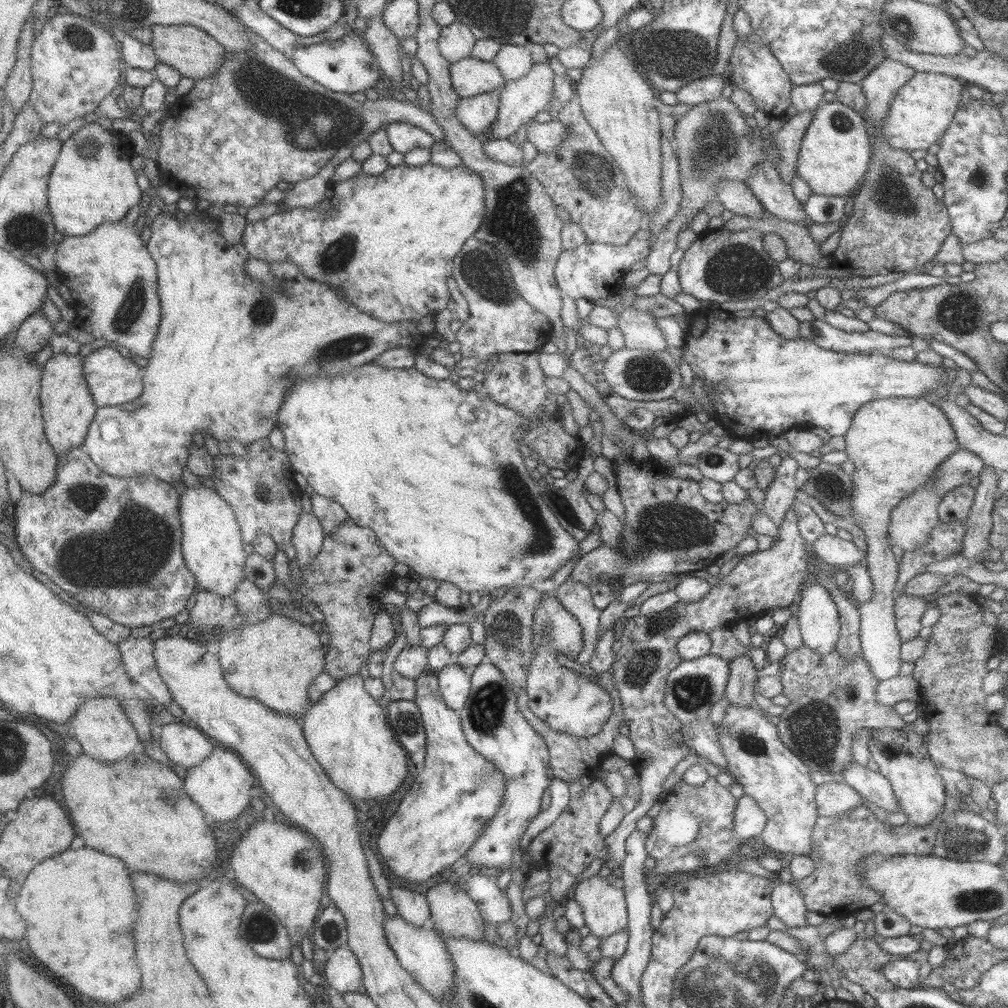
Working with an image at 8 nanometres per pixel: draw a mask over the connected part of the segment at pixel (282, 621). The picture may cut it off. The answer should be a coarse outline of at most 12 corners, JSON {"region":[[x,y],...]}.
{"region":[[274,612],[219,640],[234,692],[300,720],[319,629]]}

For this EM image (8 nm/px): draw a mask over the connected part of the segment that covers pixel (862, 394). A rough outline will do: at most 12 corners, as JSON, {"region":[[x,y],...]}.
{"region":[[692,320],[682,358],[736,436],[844,436],[862,405],[948,368]]}

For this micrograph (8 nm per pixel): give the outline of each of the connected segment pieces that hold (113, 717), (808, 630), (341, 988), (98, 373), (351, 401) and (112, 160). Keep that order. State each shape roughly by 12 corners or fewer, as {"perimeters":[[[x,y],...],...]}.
{"perimeters":[[[112,697],[84,701],[66,732],[102,763],[142,753]],[[811,580],[797,605],[803,644],[832,653],[840,634],[838,608]],[[348,947],[329,951],[325,985],[358,991],[362,974]],[[113,345],[84,358],[97,408],[141,396],[142,368]],[[376,363],[277,414],[319,496],[415,578],[581,558],[518,411]],[[83,124],[47,186],[60,237],[120,222],[140,202],[122,136]]]}

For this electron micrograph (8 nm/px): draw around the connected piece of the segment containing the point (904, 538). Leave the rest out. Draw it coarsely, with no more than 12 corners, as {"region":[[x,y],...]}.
{"region":[[958,449],[927,486],[892,510],[891,545],[916,551],[939,523],[940,500],[985,468]]}

